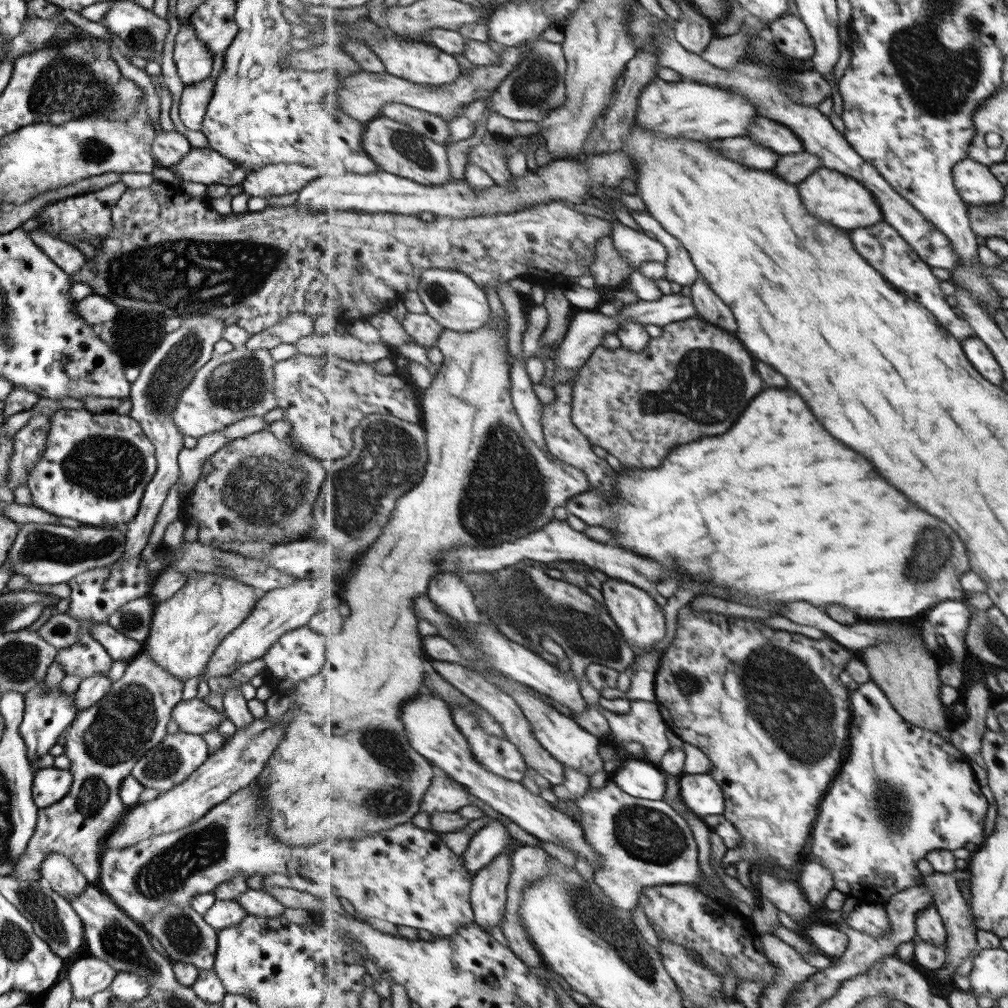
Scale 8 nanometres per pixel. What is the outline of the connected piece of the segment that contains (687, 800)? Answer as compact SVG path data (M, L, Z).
M709 773L683 774L680 776L679 794L684 803L702 819L723 815L725 794L721 785Z

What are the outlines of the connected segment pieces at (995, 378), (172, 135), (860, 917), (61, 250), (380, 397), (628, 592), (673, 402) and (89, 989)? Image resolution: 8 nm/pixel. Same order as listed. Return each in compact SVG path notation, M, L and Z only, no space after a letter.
M972 336L963 342L964 351L968 359L972 361L973 366L986 379L1000 386L1004 380L1003 372L1000 365L997 364L995 357L992 355L988 344L977 336Z
M160 130L154 133L153 143L149 145L149 148L152 152L151 158L159 164L159 167L169 169L172 165L179 163L191 147L185 137L176 131L163 132Z
M859 904L849 913L847 922L871 936L885 936L892 930L892 920L885 906L879 904Z
M34 228L34 230L25 232L29 240L43 251L66 275L80 272L86 258L81 251L73 246L63 243L49 235L43 233L43 230Z
M296 353L289 359L275 361L272 371L276 407L283 409L282 420L291 424L289 435L292 436L292 446L324 464L349 456L355 446L354 430L361 427L362 420L368 414L392 414L410 423L423 423L422 409L417 405L413 388L405 384L396 372L389 375L377 373L373 363L353 362L337 355L305 356Z
M608 576L602 583L604 605L609 610L617 626L623 631L625 641L635 649L653 649L659 641L668 635L668 620L665 610L641 588L627 581L613 579Z
M699 316L663 327L662 335L652 338L641 352L625 346L615 350L598 346L576 379L573 422L594 445L617 457L622 466L634 469L661 466L668 458L667 452L679 444L689 444L691 438L699 440L725 434L747 410L749 402L763 390L757 358L745 348L738 331L726 331Z
M81 955L69 966L65 979L70 982L72 998L81 1000L105 990L116 974L117 971L103 960Z

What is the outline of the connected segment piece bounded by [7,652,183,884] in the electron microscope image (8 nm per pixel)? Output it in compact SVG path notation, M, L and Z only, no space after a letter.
M140 652L133 660L121 666L118 680L111 683L109 692L106 692L101 700L76 713L75 719L61 734L65 737L63 755L69 759L70 767L67 770L72 776L69 790L53 805L38 809L33 834L29 837L23 854L19 855L17 864L8 872L8 876L39 882L39 865L45 859L45 855L49 855L49 852L59 852L73 863L73 867L77 868L88 884L96 884L102 855L100 846L103 845L103 839L108 835L109 829L128 809L120 801L119 783L130 774L132 766L147 750L154 748L165 738L170 713L173 706L180 701L182 688L183 683L177 677L167 672L162 666L153 664L147 652Z

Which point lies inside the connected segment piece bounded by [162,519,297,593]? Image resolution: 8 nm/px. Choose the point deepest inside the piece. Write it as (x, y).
(257, 574)

